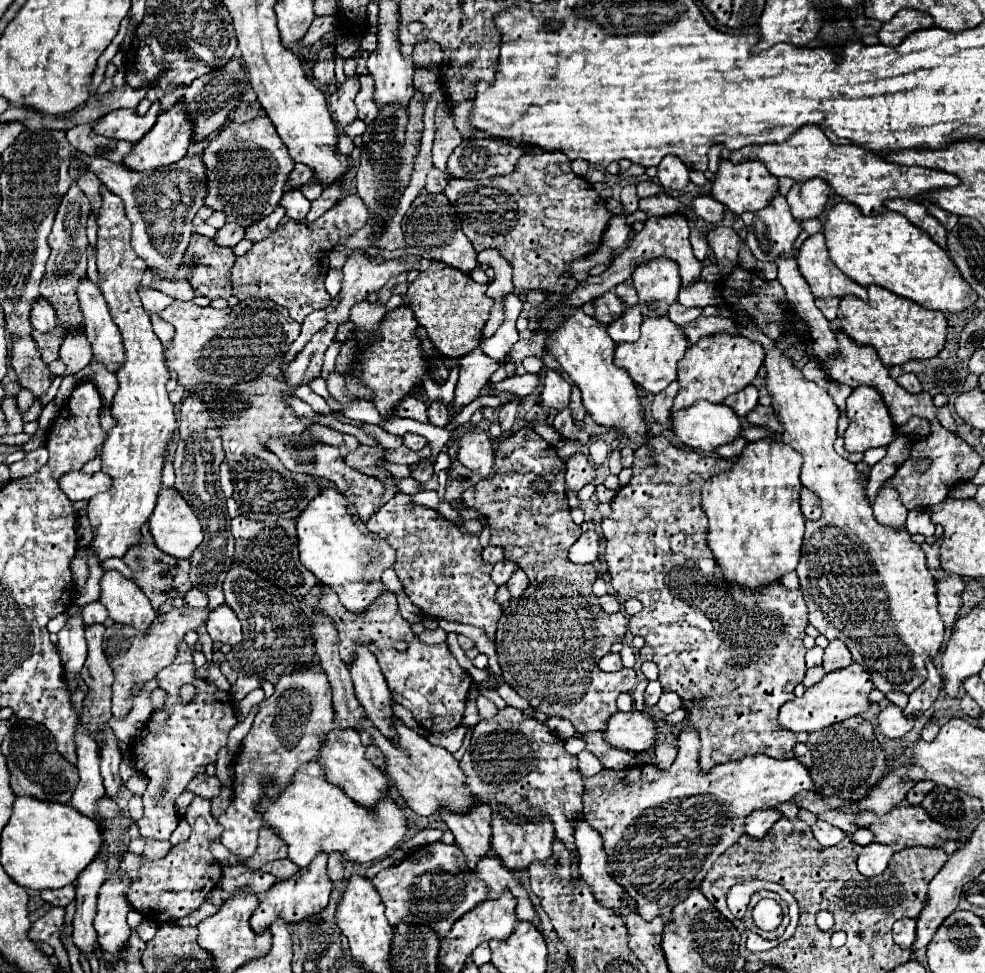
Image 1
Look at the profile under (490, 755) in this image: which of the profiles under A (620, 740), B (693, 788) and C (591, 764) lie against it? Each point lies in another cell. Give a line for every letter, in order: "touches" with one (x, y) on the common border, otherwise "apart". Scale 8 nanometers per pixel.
A: apart
B: touches (582, 797)
C: touches (577, 767)

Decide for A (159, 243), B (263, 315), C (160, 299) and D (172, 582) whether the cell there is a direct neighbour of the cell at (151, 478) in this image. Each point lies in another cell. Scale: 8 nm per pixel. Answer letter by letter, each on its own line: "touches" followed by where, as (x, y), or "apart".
A: touches (129, 222)
B: touches (163, 358)
C: touches (140, 300)
D: touches (136, 544)

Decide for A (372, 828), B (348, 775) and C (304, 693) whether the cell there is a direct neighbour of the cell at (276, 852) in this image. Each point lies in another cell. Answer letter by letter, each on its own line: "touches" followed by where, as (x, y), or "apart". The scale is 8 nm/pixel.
A: touches (278, 837)
B: apart
C: touches (256, 844)

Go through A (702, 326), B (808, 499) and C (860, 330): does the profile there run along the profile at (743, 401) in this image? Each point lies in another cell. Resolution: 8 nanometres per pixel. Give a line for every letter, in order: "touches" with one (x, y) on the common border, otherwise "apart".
A: apart
B: apart
C: apart

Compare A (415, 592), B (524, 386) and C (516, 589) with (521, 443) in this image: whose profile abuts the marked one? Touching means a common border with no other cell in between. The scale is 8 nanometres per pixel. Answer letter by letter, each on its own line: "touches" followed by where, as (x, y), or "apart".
A: touches (497, 623)
B: apart
C: touches (527, 585)

